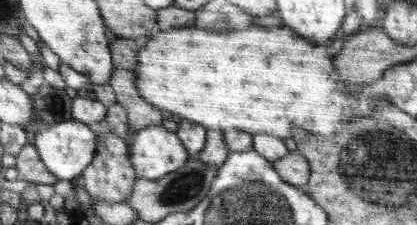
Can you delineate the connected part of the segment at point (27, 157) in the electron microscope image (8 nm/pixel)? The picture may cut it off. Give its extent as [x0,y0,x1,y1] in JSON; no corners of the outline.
[16,144,58,185]

